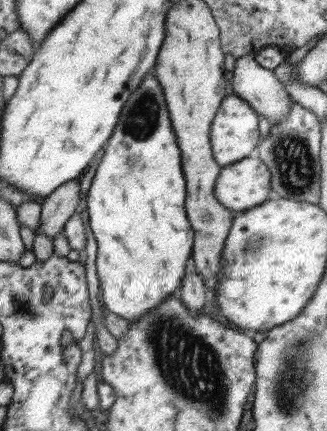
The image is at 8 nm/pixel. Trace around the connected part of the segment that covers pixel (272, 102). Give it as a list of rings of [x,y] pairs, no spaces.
[[[254,56],[236,59],[229,88],[248,101],[249,107],[267,119],[270,125],[279,125],[279,121],[283,121],[289,113],[292,98],[285,86],[277,81],[272,70],[257,65]]]

